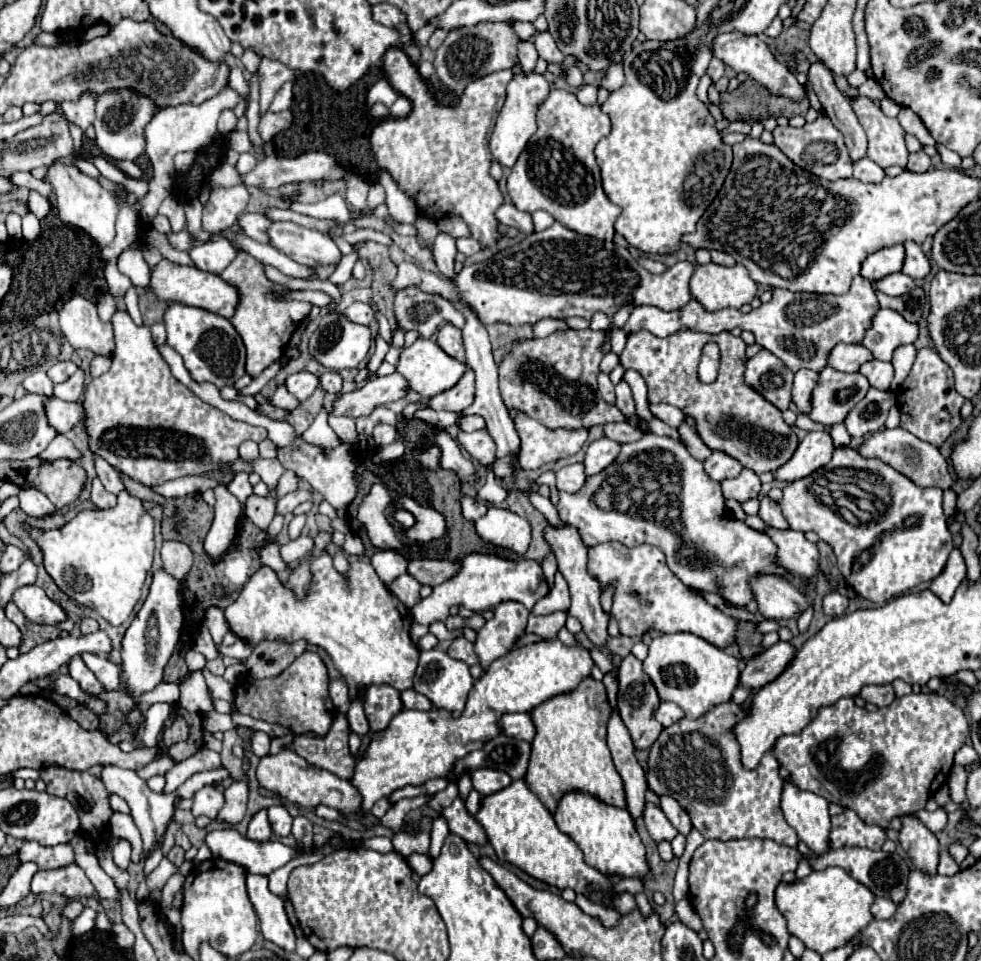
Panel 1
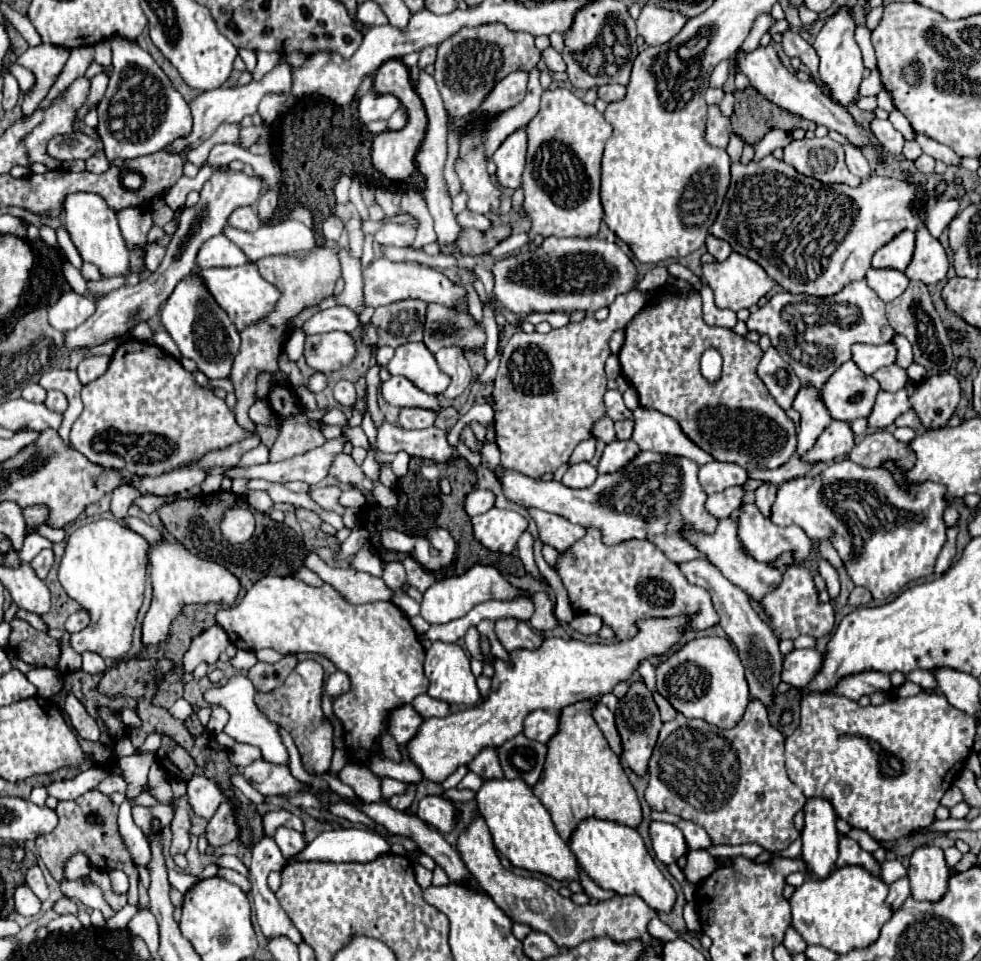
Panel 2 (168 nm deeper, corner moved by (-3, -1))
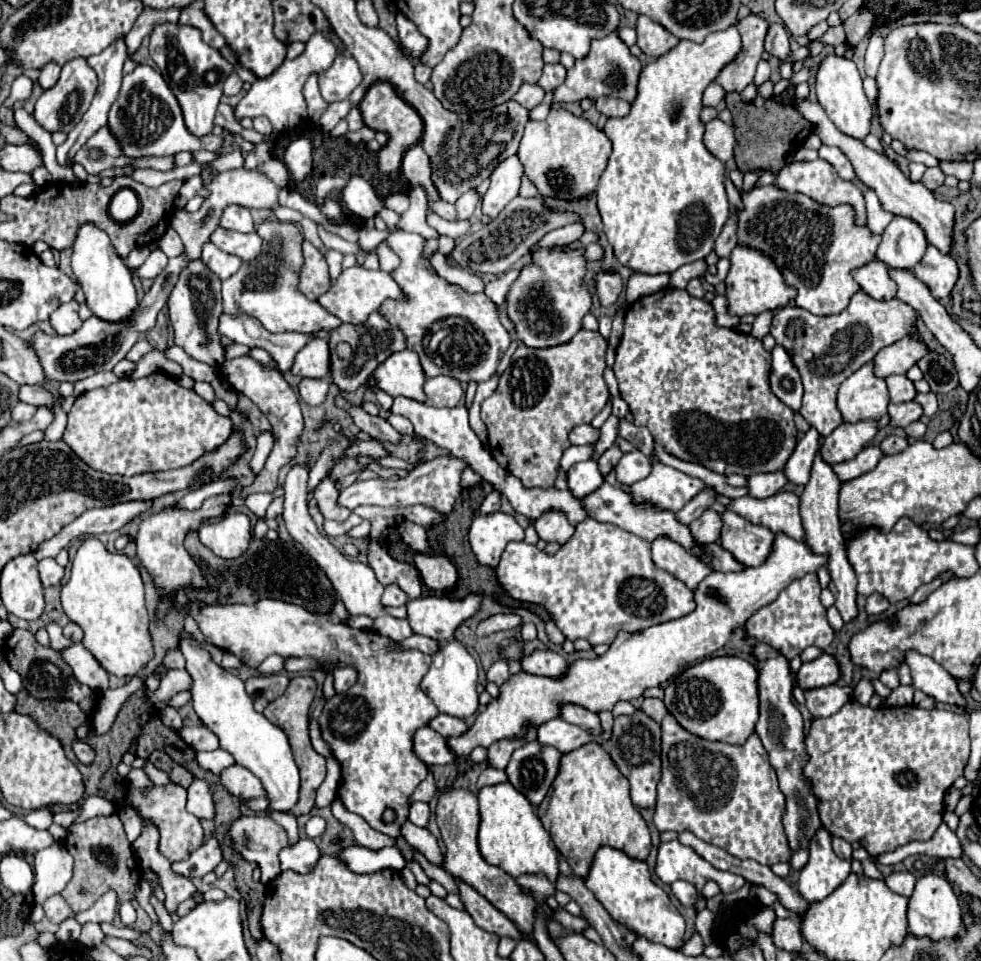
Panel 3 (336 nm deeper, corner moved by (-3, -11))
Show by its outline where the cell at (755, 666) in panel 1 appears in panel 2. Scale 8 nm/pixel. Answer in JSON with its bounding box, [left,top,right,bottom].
[783,648,823,688]

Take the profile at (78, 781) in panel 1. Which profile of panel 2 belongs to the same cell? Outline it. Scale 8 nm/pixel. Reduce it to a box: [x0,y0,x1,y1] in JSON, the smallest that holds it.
[37,790,139,904]

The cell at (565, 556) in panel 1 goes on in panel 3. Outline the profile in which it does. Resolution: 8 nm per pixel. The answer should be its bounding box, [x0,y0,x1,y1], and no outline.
[535,512,575,544]

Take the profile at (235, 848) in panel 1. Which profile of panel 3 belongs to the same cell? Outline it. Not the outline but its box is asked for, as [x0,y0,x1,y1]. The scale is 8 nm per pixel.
[335,846,405,874]

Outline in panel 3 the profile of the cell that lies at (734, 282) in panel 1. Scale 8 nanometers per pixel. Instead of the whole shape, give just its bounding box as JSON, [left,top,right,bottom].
[725,246,795,316]

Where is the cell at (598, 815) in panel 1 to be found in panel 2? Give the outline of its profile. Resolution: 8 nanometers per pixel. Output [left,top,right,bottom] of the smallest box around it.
[569,818,677,912]

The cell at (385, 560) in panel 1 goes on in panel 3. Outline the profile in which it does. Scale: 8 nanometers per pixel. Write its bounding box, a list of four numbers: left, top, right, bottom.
[383,584,409,606]

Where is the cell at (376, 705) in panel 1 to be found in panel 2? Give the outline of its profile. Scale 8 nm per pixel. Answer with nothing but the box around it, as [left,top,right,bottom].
[387,704,423,748]

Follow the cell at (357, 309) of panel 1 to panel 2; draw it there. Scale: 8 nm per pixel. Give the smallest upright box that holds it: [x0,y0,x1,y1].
[303,306,359,334]

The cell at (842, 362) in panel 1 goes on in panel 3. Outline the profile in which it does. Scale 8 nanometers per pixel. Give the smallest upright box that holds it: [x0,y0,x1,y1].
[873,338,925,378]

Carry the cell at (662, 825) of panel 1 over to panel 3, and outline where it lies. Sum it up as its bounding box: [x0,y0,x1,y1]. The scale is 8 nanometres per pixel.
[655,840,745,910]

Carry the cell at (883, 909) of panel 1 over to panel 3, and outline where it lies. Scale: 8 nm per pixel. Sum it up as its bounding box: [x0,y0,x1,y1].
[885,872,915,898]

